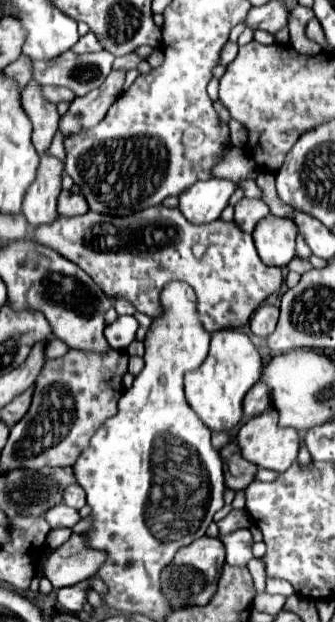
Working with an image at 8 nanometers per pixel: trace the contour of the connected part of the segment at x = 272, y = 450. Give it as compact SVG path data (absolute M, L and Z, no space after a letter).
M267 409L259 417L249 419L239 429L237 443L243 449L243 457L247 457L247 461L251 461L251 463L255 463L259 467L283 473L285 469L289 469L297 461L297 453L299 453L299 447L301 447L301 435L295 429L279 427L277 421L279 421L279 413L275 409Z

